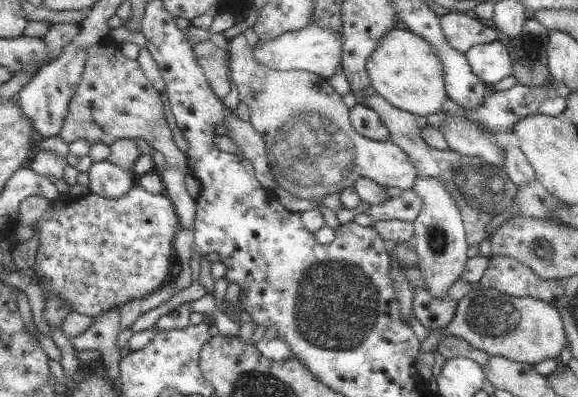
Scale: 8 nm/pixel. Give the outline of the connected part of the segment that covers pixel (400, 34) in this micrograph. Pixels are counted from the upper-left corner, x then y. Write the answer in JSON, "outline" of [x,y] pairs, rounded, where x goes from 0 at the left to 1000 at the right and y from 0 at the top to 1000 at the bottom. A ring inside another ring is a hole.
{"outline":[[[685,71],[664,86],[647,131],[637,141],[633,174],[647,232],[687,277],[737,295],[747,287],[760,287],[765,275],[765,259],[775,249],[765,151],[760,151],[758,134],[739,103],[734,103],[730,93],[720,91],[718,83],[708,76]]]}

